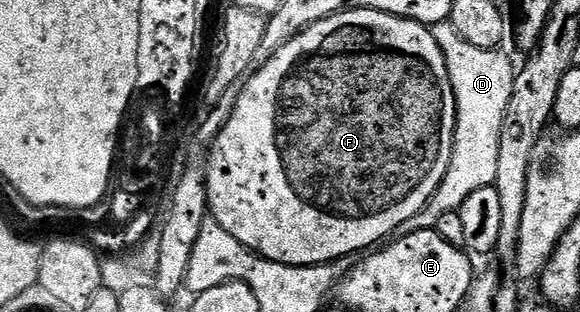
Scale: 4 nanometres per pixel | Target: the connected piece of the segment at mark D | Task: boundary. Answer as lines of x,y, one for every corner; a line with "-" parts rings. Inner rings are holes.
451,20
431,26
434,39
446,59
450,83
456,96
456,138
452,148
450,167
446,179
438,185
438,191
430,203
414,219
406,219
399,227
399,236
414,231
435,229
442,215
459,213
462,203
474,195
474,191
495,186
498,175
498,139
502,139
502,119
506,119
506,107
510,107
510,91
514,87
517,70
512,61
500,49
483,49
466,43
454,28

